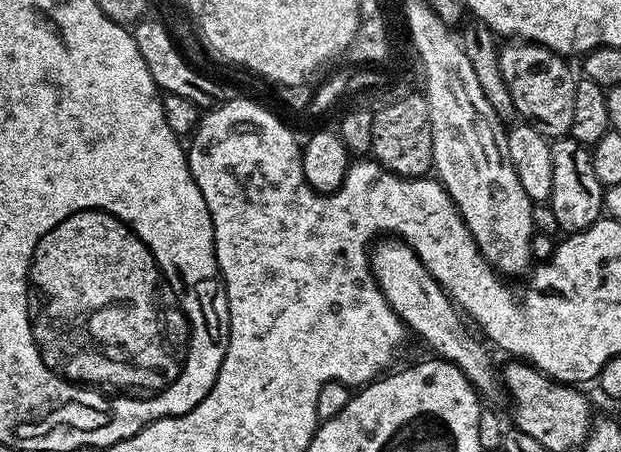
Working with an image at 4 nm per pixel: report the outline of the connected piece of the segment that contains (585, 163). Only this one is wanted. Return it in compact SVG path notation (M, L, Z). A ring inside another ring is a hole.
M570 137L553 140L549 146L554 165L554 181L551 183L549 207L557 218L560 231L569 235L582 232L597 222L603 214L604 188L595 176L592 154Z

